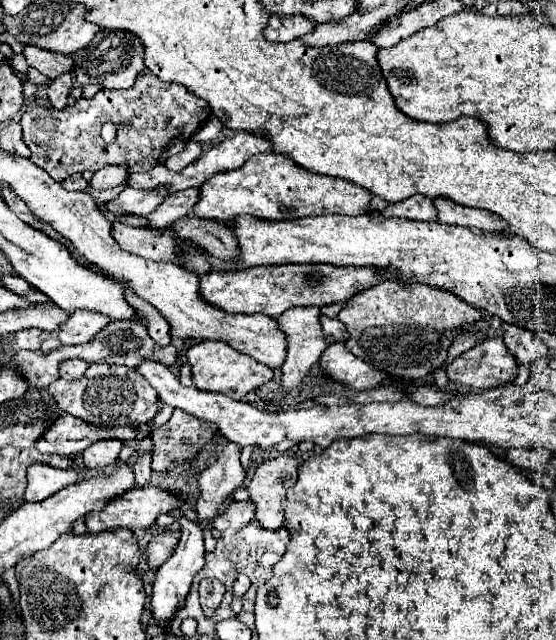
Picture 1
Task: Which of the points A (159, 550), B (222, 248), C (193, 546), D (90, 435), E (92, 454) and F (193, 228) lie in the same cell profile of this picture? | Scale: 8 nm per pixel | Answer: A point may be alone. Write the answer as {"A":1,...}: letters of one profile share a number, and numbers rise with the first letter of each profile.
{"A":1,"B":2,"C":3,"D":4,"E":5,"F":2}

